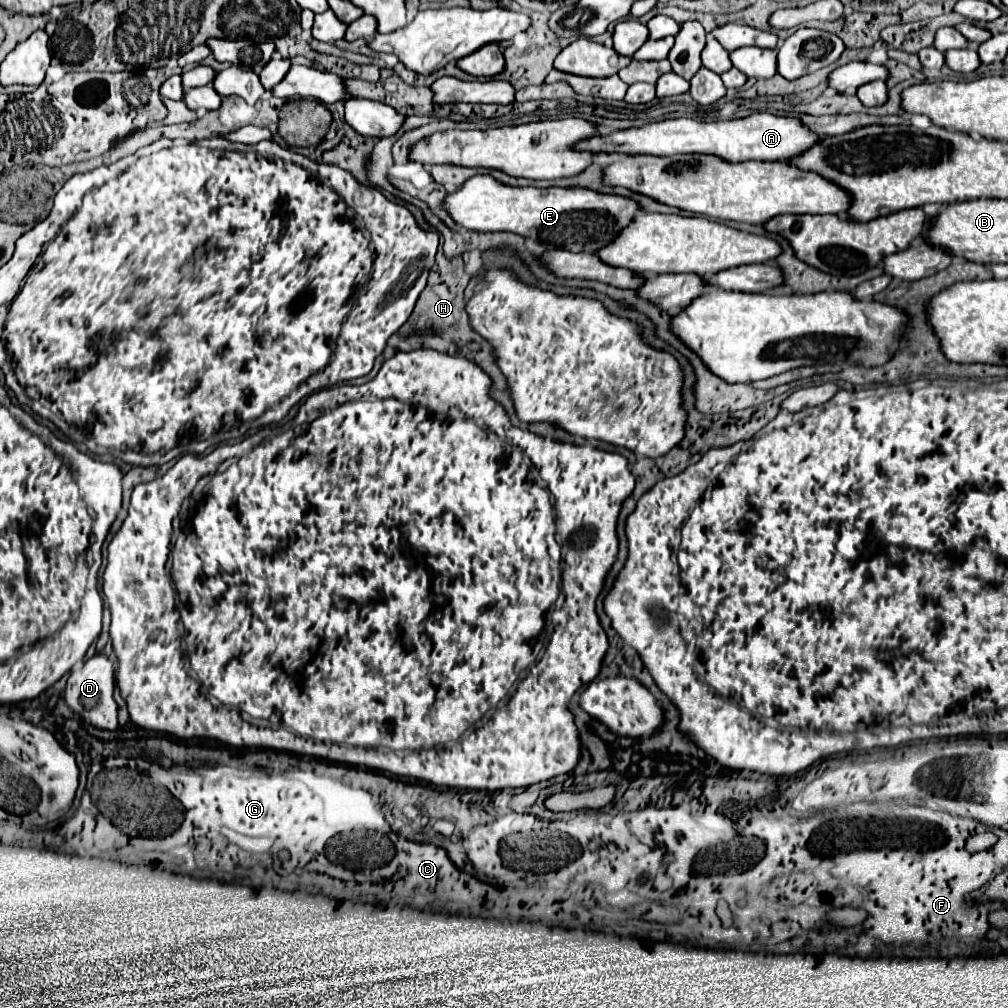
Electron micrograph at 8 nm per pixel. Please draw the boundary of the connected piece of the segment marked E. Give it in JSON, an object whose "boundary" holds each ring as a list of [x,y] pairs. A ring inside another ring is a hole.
{"boundary":[[[473,176],[445,196],[443,210],[473,232],[513,232],[543,248],[595,252],[609,244],[639,214],[639,206],[623,196],[597,194],[585,188],[511,188],[491,176]]]}

